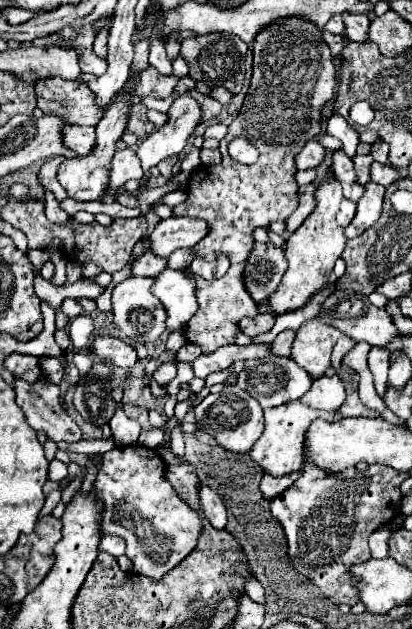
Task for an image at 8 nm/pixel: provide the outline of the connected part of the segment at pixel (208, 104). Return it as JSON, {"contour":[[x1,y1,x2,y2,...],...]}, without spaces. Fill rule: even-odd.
{"contour":[[190,91,189,94,194,97,201,106,202,116,200,117,200,123,208,123,208,121,214,121,220,111,222,111,222,103,216,101,209,96,205,96,198,91]]}

